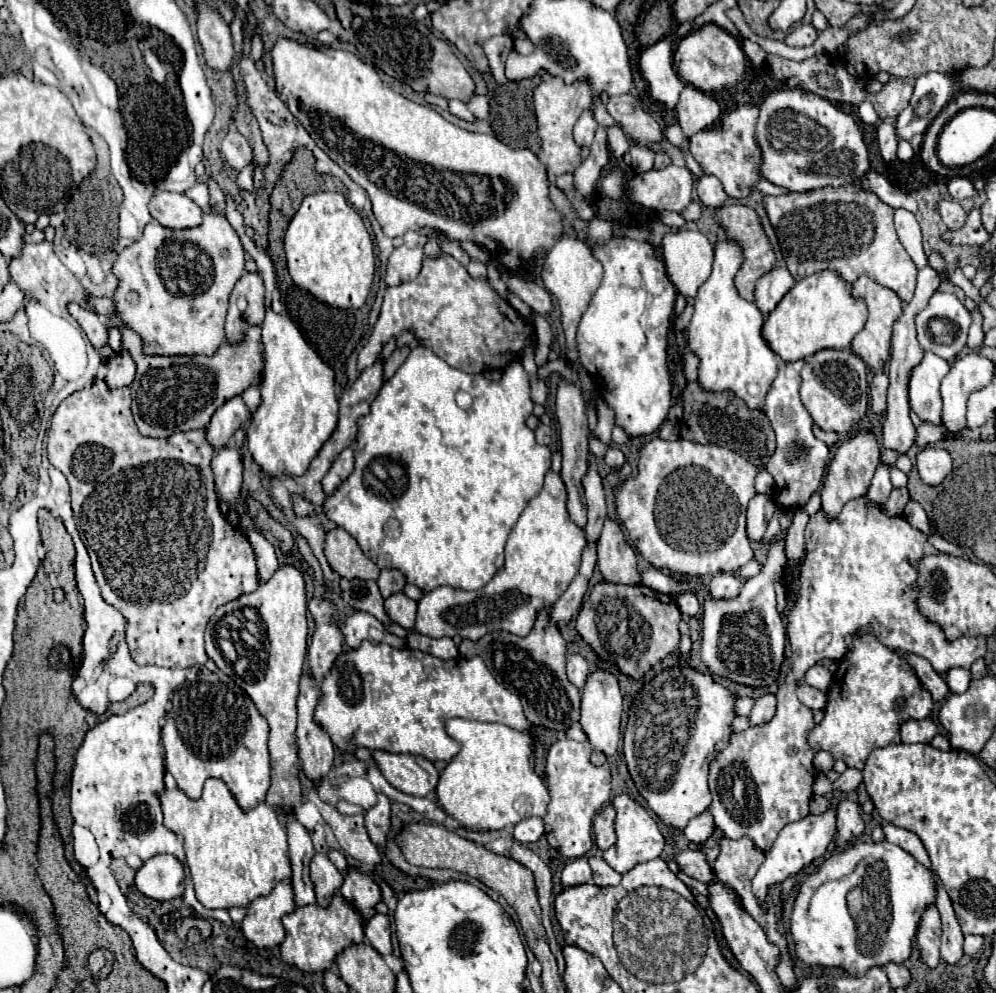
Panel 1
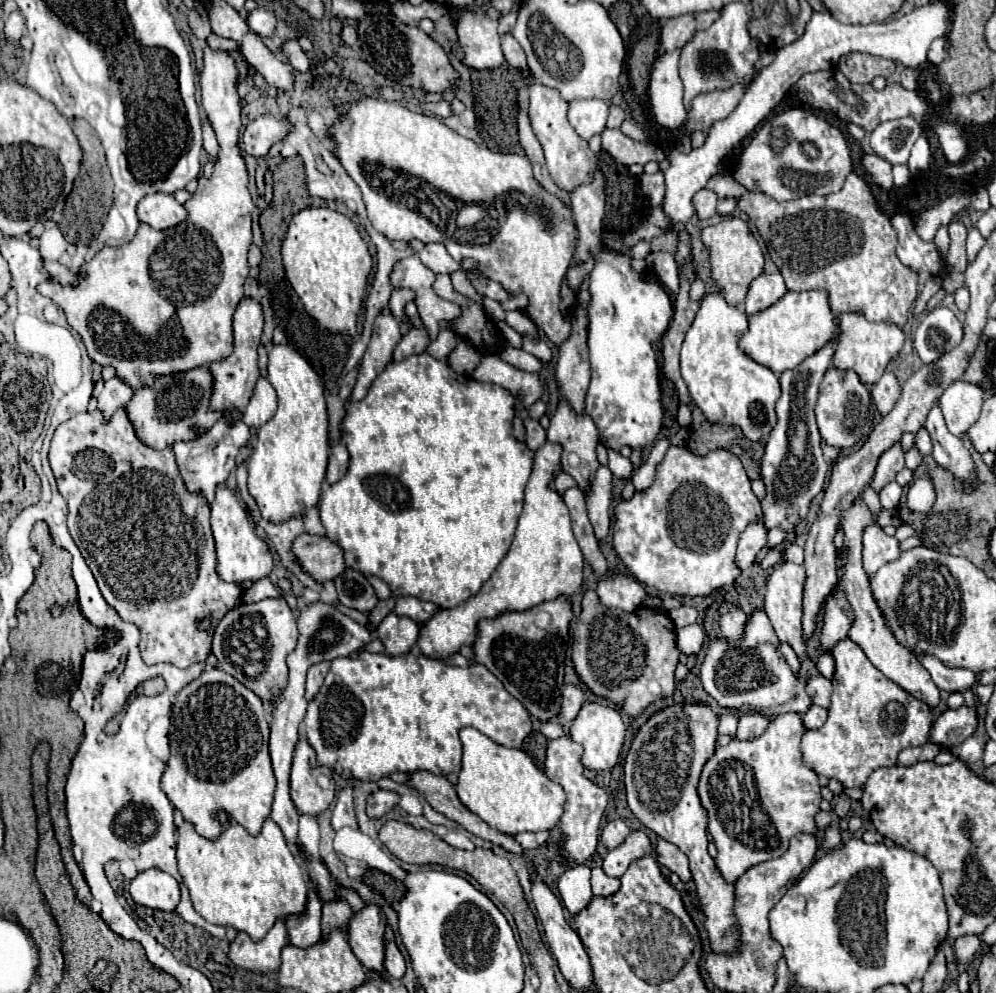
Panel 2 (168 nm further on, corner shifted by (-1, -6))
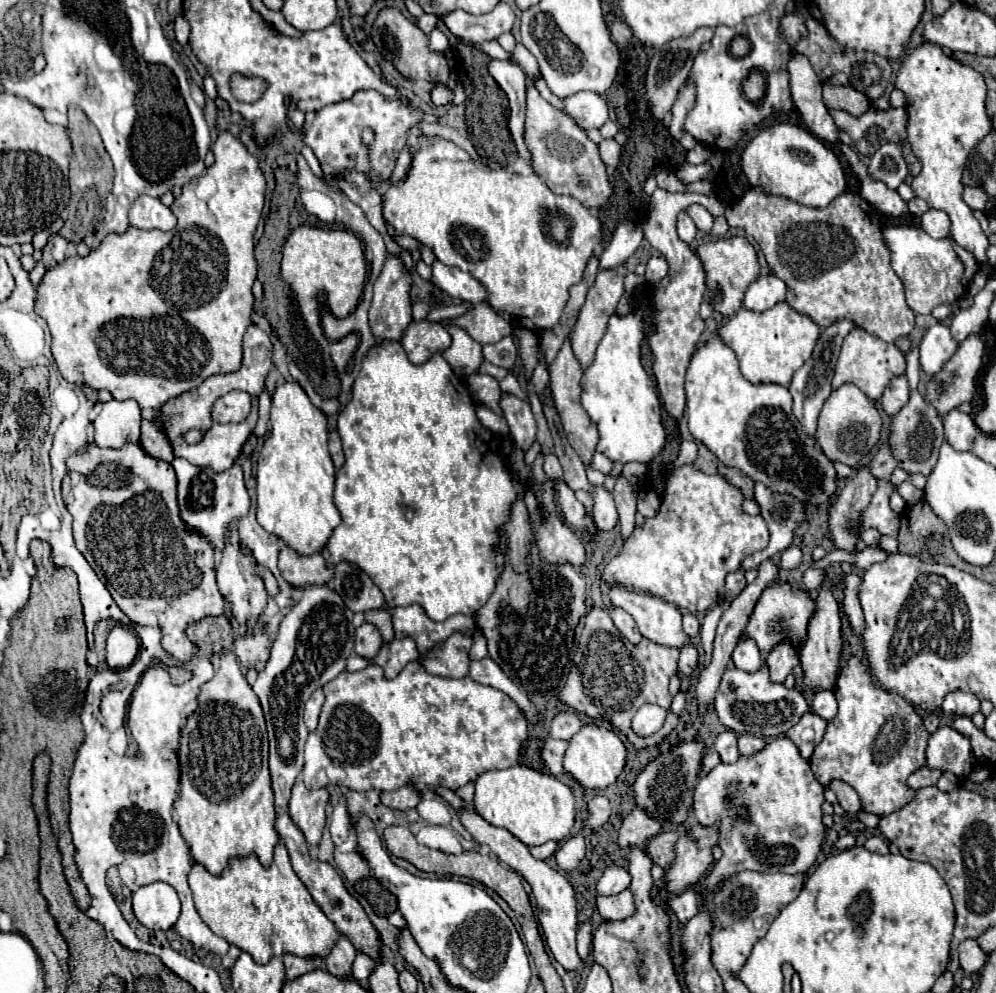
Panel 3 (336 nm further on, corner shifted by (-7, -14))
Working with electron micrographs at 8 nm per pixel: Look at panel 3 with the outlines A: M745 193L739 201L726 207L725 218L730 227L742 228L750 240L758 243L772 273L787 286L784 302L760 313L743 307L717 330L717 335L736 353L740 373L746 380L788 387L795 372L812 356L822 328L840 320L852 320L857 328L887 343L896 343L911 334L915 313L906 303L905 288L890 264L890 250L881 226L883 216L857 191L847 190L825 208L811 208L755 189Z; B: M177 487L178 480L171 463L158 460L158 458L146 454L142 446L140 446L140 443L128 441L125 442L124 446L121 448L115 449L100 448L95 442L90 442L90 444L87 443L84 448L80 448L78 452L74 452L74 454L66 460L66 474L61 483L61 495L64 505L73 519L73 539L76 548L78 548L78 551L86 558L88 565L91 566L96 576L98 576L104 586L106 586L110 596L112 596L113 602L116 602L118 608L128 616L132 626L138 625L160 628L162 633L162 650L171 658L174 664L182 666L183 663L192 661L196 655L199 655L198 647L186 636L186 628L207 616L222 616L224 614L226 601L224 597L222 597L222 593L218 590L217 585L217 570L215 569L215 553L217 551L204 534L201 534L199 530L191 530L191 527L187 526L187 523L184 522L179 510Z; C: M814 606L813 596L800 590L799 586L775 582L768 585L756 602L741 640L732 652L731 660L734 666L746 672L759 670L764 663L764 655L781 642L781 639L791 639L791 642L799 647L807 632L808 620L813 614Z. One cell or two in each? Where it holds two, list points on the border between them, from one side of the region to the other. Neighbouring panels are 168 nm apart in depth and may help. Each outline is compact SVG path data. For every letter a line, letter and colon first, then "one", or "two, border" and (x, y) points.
A: two, border (784, 301), (795, 309), (809, 315), (822, 327)
B: one
C: two, border (741, 639), (745, 636), (750, 637), (764, 654)

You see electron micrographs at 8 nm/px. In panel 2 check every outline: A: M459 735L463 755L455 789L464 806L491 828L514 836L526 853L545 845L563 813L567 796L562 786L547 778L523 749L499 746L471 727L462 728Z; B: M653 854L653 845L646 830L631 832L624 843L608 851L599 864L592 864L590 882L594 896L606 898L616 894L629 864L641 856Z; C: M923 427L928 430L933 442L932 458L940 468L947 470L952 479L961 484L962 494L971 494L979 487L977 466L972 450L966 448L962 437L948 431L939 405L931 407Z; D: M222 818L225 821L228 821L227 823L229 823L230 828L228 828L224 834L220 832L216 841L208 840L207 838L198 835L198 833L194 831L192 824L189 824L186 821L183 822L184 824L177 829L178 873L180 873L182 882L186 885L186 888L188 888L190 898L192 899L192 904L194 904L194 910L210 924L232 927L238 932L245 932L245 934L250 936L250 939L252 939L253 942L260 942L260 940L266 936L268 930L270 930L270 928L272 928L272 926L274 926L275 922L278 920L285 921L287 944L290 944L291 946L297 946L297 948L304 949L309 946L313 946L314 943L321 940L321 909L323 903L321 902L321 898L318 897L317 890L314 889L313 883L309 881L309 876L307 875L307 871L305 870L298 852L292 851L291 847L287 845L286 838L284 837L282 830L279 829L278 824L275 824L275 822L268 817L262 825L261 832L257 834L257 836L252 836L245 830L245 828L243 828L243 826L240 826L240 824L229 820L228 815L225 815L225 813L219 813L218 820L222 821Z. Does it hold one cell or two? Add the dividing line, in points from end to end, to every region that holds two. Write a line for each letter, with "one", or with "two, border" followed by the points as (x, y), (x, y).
A: two, border (550, 831), (522, 831), (514, 836)
B: two, border (599, 863), (599, 866), (608, 875), (620, 879)
C: one
D: two, border (310, 882), (308, 884), (305, 909), (300, 914), (292, 914), (285, 921)

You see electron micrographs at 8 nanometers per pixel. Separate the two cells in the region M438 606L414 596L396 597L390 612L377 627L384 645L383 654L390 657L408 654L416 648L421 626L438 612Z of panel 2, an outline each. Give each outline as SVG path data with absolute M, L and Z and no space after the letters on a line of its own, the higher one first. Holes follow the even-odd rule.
M399 596L396 597L393 611L397 616L411 618L421 627L434 614L437 614L438 609L438 606L435 606L433 602L420 600L414 596Z
M390 612L377 627L377 636L384 645L383 654L390 657L408 654L416 648L421 627L411 618Z

